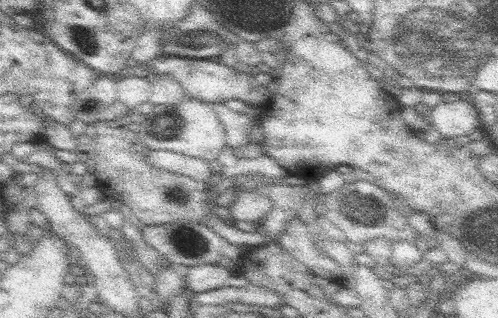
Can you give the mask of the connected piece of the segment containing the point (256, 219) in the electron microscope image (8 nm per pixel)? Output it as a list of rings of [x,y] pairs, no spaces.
[[[258,189],[238,190],[235,202],[230,208],[229,221],[244,220],[259,225],[262,219],[272,211],[273,201]]]

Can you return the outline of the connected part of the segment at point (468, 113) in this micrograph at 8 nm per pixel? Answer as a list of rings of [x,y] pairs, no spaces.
[[[456,100],[456,102],[432,103],[430,112],[431,126],[444,139],[467,139],[467,136],[482,128],[481,115],[474,102]]]

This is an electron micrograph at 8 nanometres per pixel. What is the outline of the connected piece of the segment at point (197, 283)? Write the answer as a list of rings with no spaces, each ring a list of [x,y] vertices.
[[[202,264],[189,268],[186,286],[194,294],[198,294],[228,286],[228,280],[232,276],[231,268],[223,268],[217,264]]]

